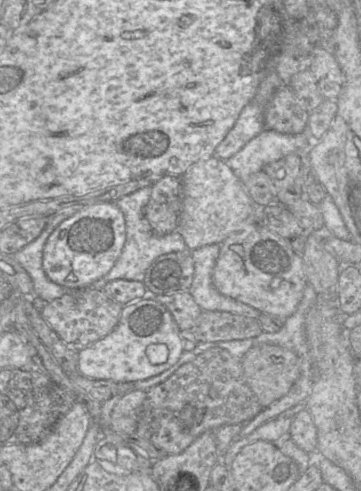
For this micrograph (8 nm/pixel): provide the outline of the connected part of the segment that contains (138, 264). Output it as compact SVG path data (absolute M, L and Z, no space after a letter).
M150 186L140 188L128 195L125 195L114 203L122 211L126 226L126 240L121 251L120 256L116 260L111 270L92 283L89 287L102 290L103 286L113 280L125 279L132 281L143 281L145 272L151 263L159 256L171 252L184 251L187 246L183 237L177 232L160 236L154 233L148 221L144 217L144 207L149 201L152 188Z

